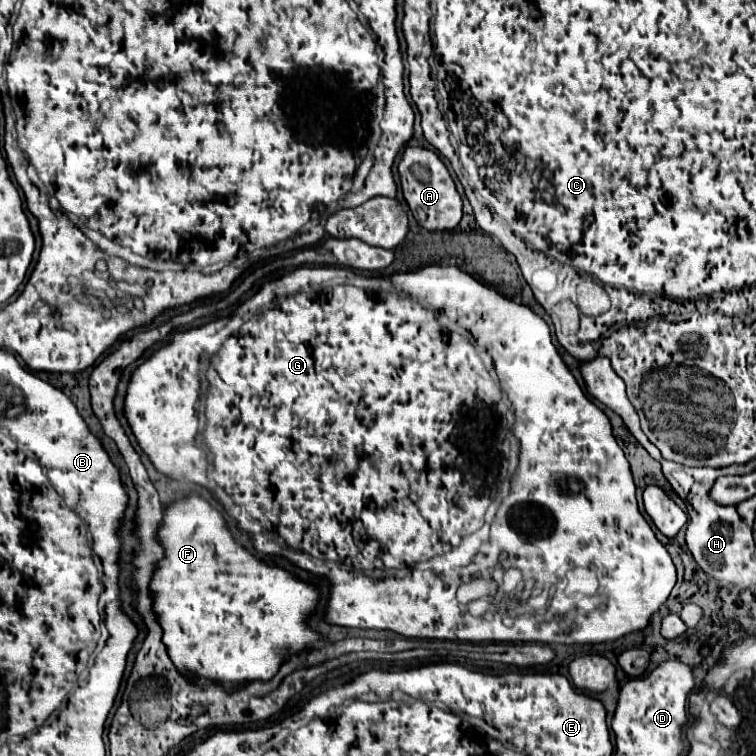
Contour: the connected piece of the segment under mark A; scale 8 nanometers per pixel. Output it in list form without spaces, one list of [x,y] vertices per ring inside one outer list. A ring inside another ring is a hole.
[[[407,146],[399,162],[399,176],[401,176],[403,198],[407,200],[419,226],[427,230],[451,230],[461,222],[463,200],[459,192],[455,190],[455,182],[447,166],[441,162],[441,158],[435,152],[425,150],[425,148]]]

